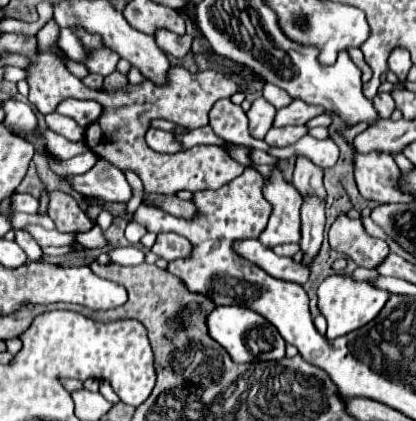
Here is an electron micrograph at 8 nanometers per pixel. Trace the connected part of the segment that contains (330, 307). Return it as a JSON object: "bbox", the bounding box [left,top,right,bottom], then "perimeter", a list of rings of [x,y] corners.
{"bbox":[317,273,389,339],"perimeter":[[[335,273],[335,275],[329,275],[319,285],[317,297],[319,297],[319,311],[327,319],[327,339],[335,339],[349,331],[355,331],[355,329],[367,325],[371,319],[375,319],[379,309],[383,309],[389,293],[373,287],[367,281],[355,281],[351,275]]]}

